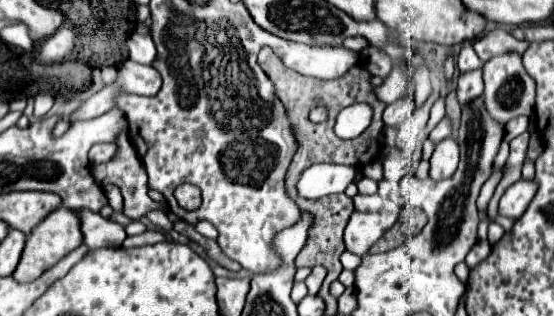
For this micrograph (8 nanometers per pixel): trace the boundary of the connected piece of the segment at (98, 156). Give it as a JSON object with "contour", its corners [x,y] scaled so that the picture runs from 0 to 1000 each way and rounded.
{"contour":[[[173,456],[162,468],[162,513],[199,513],[213,481],[209,456]]]}

